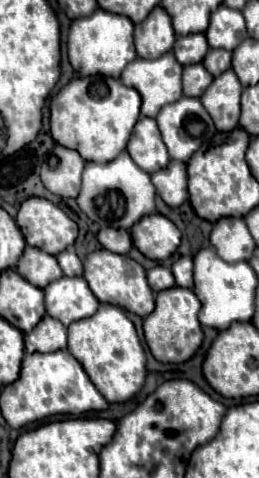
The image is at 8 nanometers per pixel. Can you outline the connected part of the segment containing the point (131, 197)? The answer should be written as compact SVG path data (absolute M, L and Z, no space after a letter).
M123 151L111 163L87 163L83 171L83 185L77 197L81 211L95 221L99 227L113 229L131 229L143 215L155 211L155 187L151 175L139 169L127 151Z

